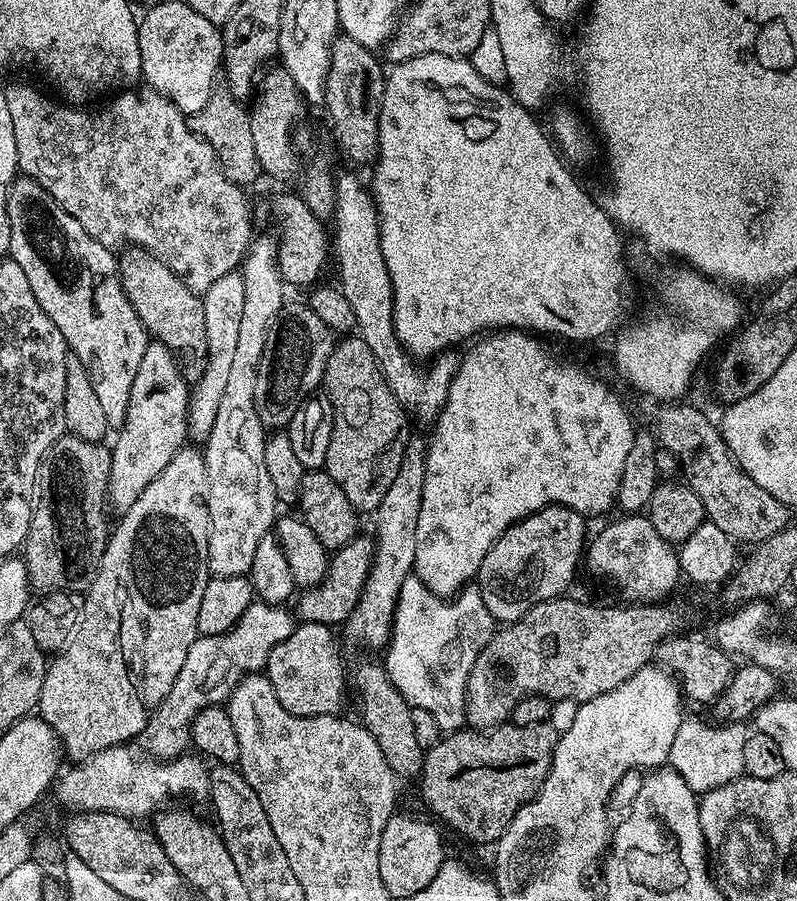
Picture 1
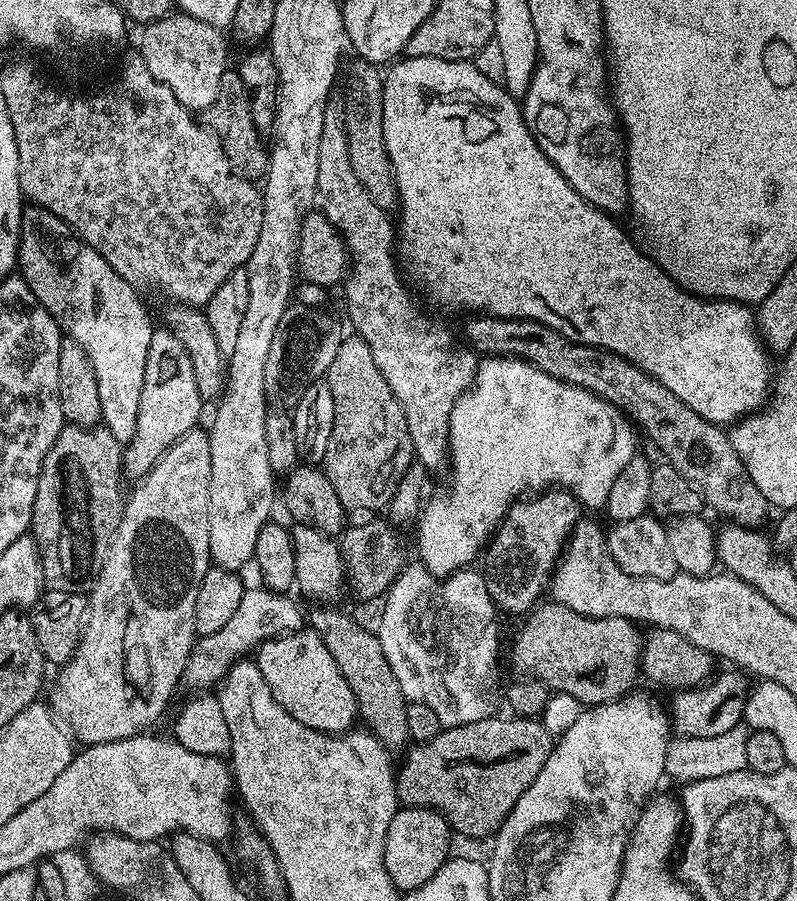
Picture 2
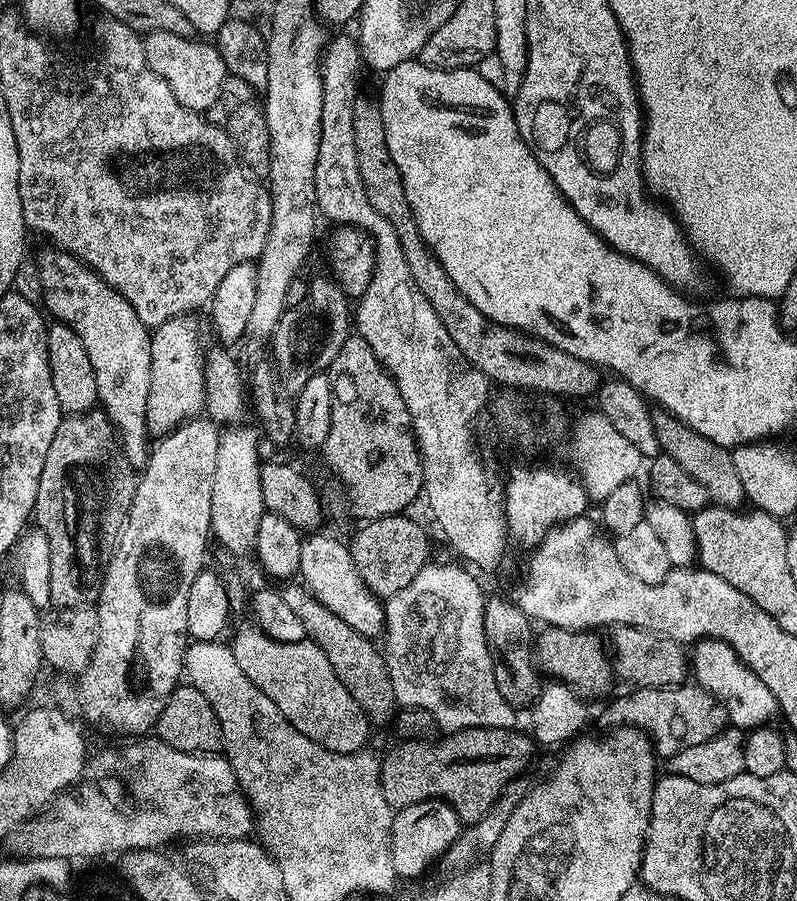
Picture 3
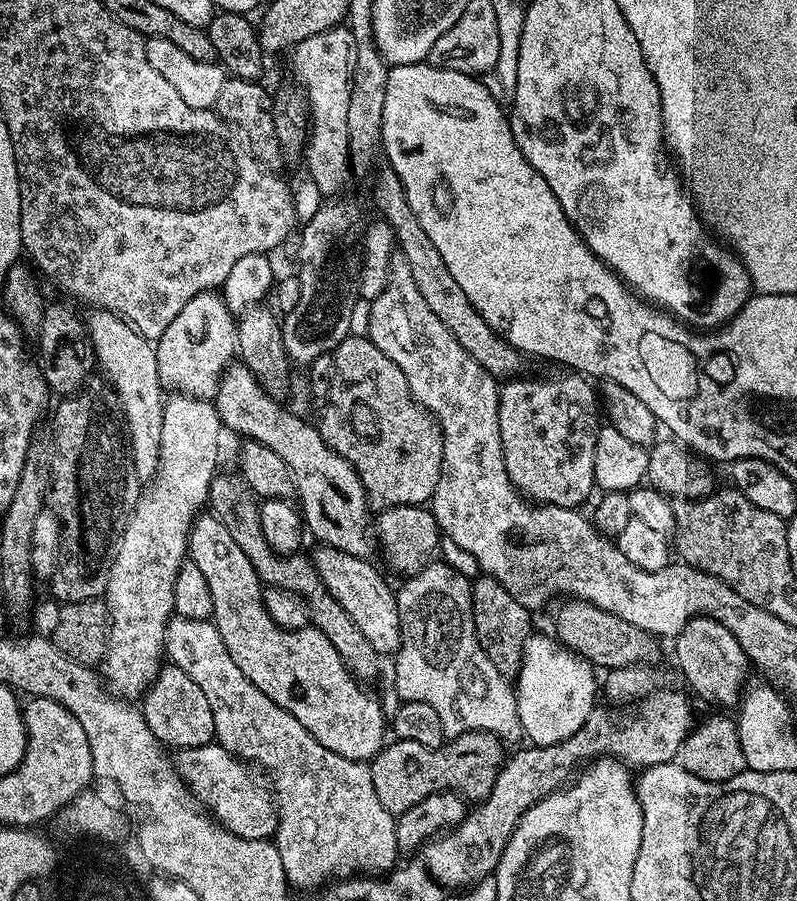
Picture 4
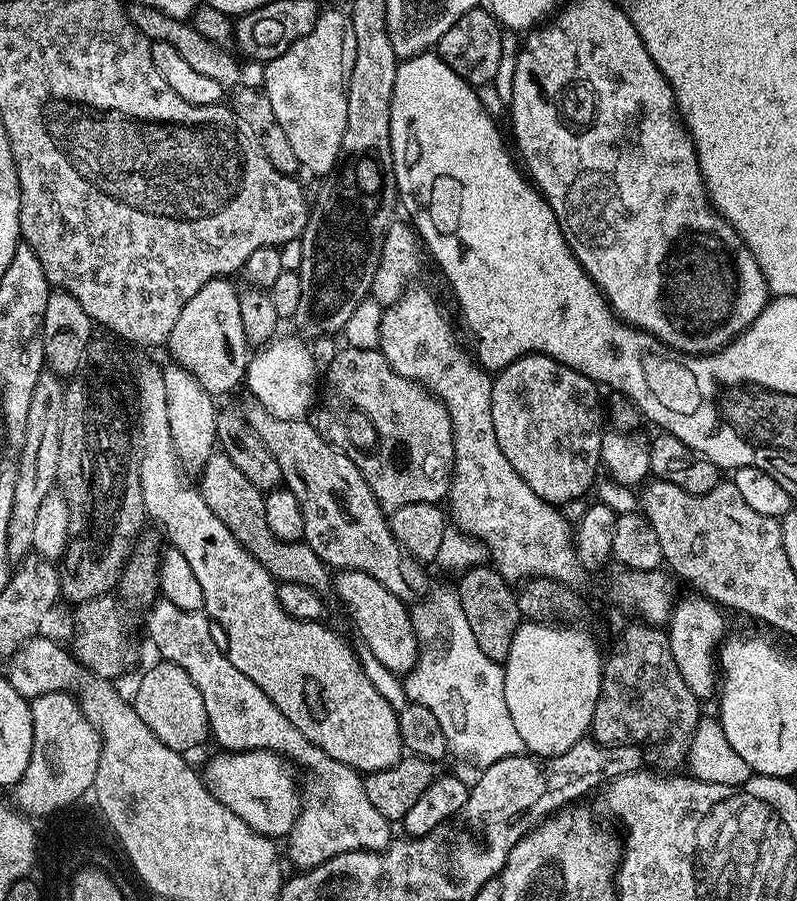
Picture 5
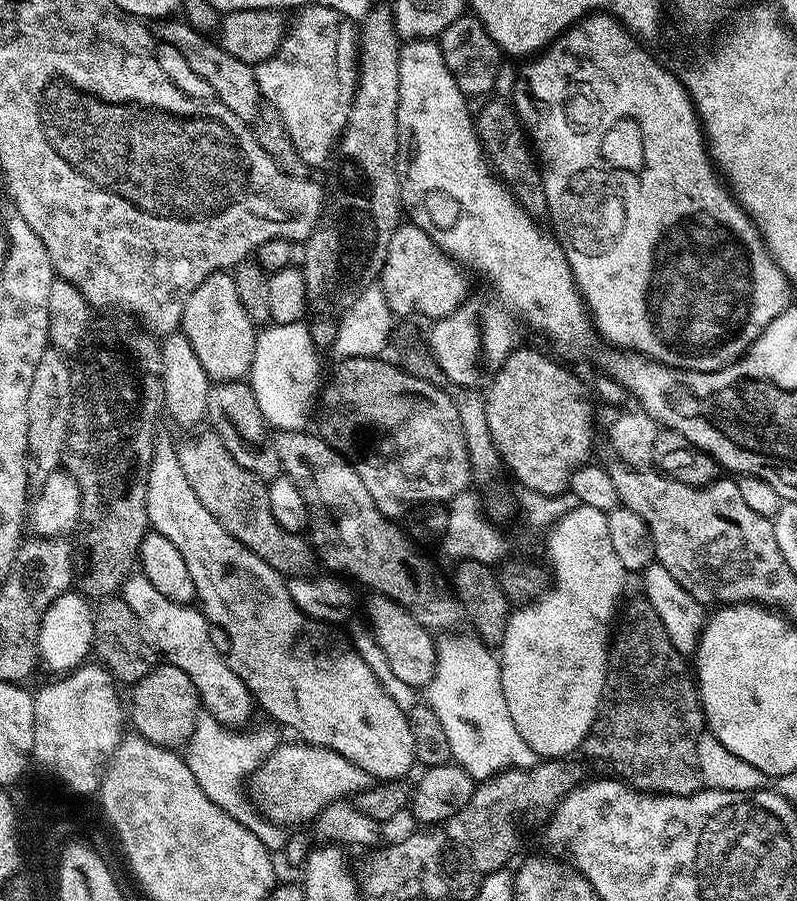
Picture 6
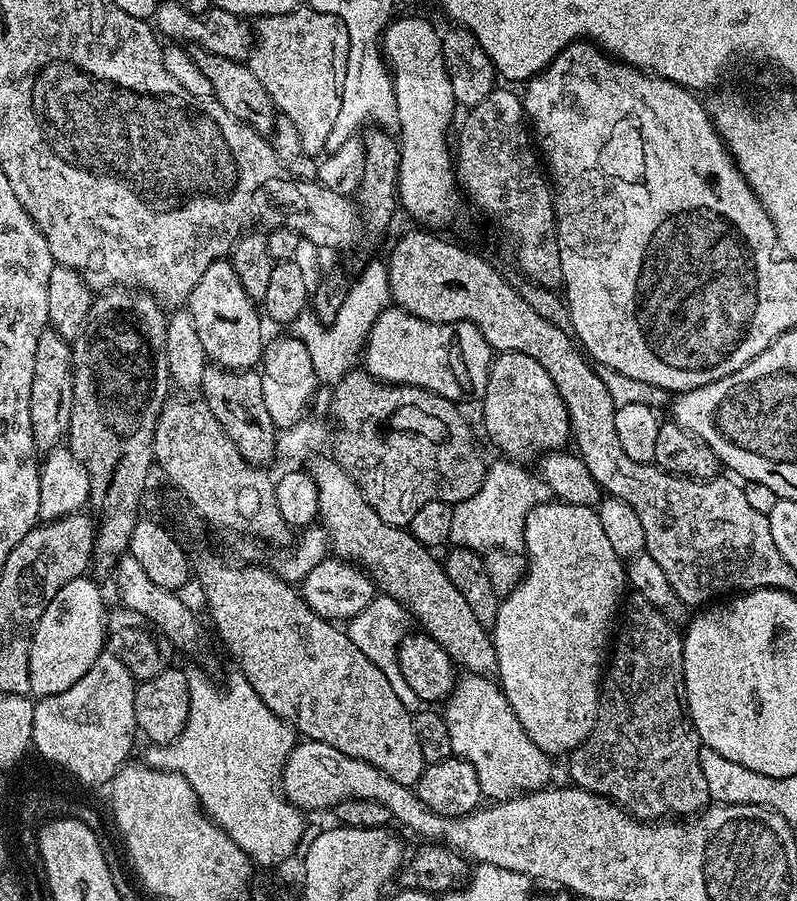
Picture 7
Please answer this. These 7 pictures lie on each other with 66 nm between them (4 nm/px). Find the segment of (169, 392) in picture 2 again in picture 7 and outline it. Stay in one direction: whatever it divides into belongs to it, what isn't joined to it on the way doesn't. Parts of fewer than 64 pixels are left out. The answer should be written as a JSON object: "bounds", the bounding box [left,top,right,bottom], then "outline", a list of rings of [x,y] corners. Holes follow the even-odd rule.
{"bounds":[186,259,266,370],"outline":[[[227,259],[214,262],[210,270],[198,278],[198,286],[194,286],[187,298],[186,310],[194,318],[194,330],[198,330],[202,350],[213,365],[233,370],[252,370],[261,363],[266,343],[266,335],[260,329],[262,316],[257,301],[251,300],[246,290],[242,290],[242,282],[238,282],[238,274],[234,274]]]}

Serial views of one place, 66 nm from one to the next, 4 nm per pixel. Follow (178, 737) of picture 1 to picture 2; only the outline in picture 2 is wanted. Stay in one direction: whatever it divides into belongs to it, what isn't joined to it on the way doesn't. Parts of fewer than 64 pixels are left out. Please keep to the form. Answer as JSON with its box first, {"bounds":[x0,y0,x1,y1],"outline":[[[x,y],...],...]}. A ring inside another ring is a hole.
{"bounds":[182,586,306,690],"outline":[[[263,586],[245,587],[242,602],[238,602],[238,610],[226,621],[222,630],[214,630],[214,634],[200,636],[192,645],[192,652],[184,667],[182,677],[183,687],[196,688],[192,690],[208,690],[211,686],[219,685],[227,674],[229,668],[237,660],[255,653],[256,649],[264,643],[278,636],[287,636],[290,632],[301,631],[306,624],[306,616],[291,600],[291,595],[282,592],[272,592]]]}

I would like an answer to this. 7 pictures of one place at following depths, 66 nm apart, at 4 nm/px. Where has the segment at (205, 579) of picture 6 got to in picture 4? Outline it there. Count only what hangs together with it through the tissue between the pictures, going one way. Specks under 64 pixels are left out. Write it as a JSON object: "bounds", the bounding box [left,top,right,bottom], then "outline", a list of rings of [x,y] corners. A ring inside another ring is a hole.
{"bounds":[86,310,386,761],"outline":[[[99,310],[89,313],[86,316],[88,340],[92,343],[95,363],[104,371],[109,384],[107,387],[114,393],[119,411],[120,408],[124,411],[122,420],[126,425],[126,439],[130,445],[134,470],[142,482],[151,481],[160,461],[162,414],[166,403],[166,390],[158,374],[156,349],[153,341],[138,334],[114,313]],[[201,514],[192,521],[192,533],[188,536],[188,556],[190,563],[198,566],[202,578],[206,578],[206,586],[210,590],[210,602],[212,603],[211,621],[216,625],[222,642],[226,642],[226,650],[230,650],[230,658],[234,658],[234,666],[266,694],[282,710],[294,714],[302,726],[326,750],[334,750],[334,754],[342,754],[342,758],[351,760],[371,761],[377,756],[386,743],[386,717],[384,705],[379,699],[376,700],[367,692],[367,687],[362,686],[348,671],[339,657],[338,650],[330,646],[326,634],[322,634],[314,627],[299,628],[290,630],[278,626],[274,618],[264,605],[264,593],[261,588],[260,579],[250,566],[250,558],[242,554],[242,549],[234,538],[230,538],[230,530],[222,526],[222,522],[211,514]]]}

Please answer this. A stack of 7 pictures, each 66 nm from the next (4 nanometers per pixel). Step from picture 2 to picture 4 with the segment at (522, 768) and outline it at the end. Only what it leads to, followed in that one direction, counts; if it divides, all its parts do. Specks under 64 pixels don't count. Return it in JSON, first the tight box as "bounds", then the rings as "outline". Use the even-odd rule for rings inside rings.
{"bounds":[370,732,506,817],"outline":[[[464,732],[434,750],[418,742],[393,739],[372,757],[370,778],[373,779],[378,802],[382,802],[388,813],[395,817],[410,810],[410,806],[418,806],[422,798],[435,792],[456,792],[465,801],[479,802],[487,798],[498,778],[506,759],[504,748],[505,741],[488,732]]]}

